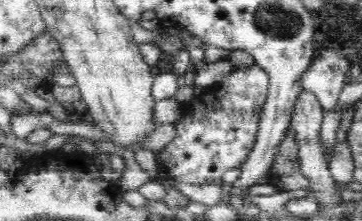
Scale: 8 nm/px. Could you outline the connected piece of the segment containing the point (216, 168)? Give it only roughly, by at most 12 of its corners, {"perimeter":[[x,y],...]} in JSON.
{"perimeter":[[257,64],[181,103],[158,166],[211,184],[252,153],[267,95]]}

